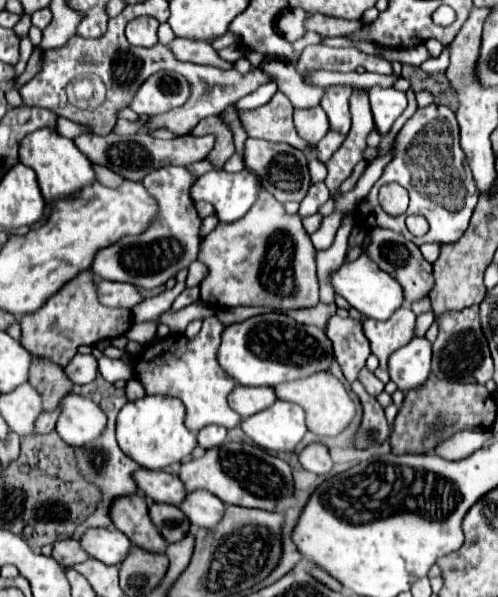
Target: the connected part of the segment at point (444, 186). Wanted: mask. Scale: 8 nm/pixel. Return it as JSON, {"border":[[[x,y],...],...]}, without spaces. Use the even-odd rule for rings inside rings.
{"border":[[[430,104],[422,110],[416,110],[416,114],[402,126],[402,130],[398,132],[398,140],[396,140],[396,156],[394,160],[384,168],[384,174],[380,176],[380,180],[374,184],[374,188],[368,192],[366,200],[360,204],[358,208],[358,214],[360,218],[356,218],[356,224],[362,226],[362,214],[364,214],[364,226],[362,228],[370,228],[370,226],[382,226],[382,228],[392,228],[394,232],[406,236],[408,240],[412,240],[414,244],[424,244],[424,242],[438,242],[438,244],[450,244],[450,242],[456,242],[464,230],[468,228],[468,222],[470,222],[470,216],[472,216],[472,210],[476,208],[476,202],[478,202],[478,190],[470,190],[470,182],[460,182],[460,144],[458,144],[458,122],[456,122],[456,116],[450,108],[446,106],[436,106],[436,104]],[[390,182],[398,182],[400,186],[404,186],[408,192],[410,192],[410,206],[408,206],[408,212],[402,214],[402,216],[392,216],[388,212],[382,210],[380,202],[378,202],[378,188],[382,184],[390,184]],[[408,214],[422,214],[426,216],[426,220],[430,222],[430,232],[426,236],[412,236],[404,224],[404,218]]]}

